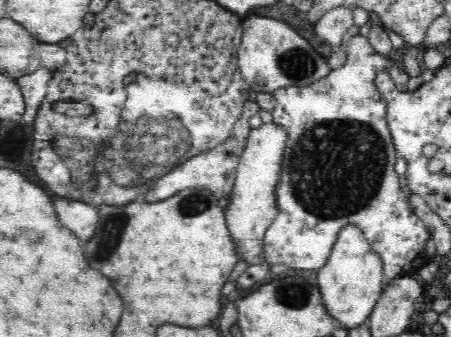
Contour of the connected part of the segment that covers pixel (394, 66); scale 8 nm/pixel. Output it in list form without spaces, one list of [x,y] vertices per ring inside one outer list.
[[[356,36],[343,45],[346,61],[339,69],[331,69],[323,79],[315,80],[307,87],[281,87],[273,91],[275,108],[272,121],[281,124],[288,132],[288,141],[281,163],[280,182],[277,183],[277,216],[265,231],[264,261],[272,265],[282,263],[289,269],[317,271],[329,257],[339,228],[345,224],[357,224],[373,250],[381,256],[384,279],[403,276],[427,264],[425,242],[431,233],[419,220],[403,194],[400,175],[395,172],[398,155],[391,142],[386,125],[386,100],[375,84],[376,72],[385,70],[397,88],[406,88],[410,76],[393,55],[381,55],[371,45],[368,37]]]

